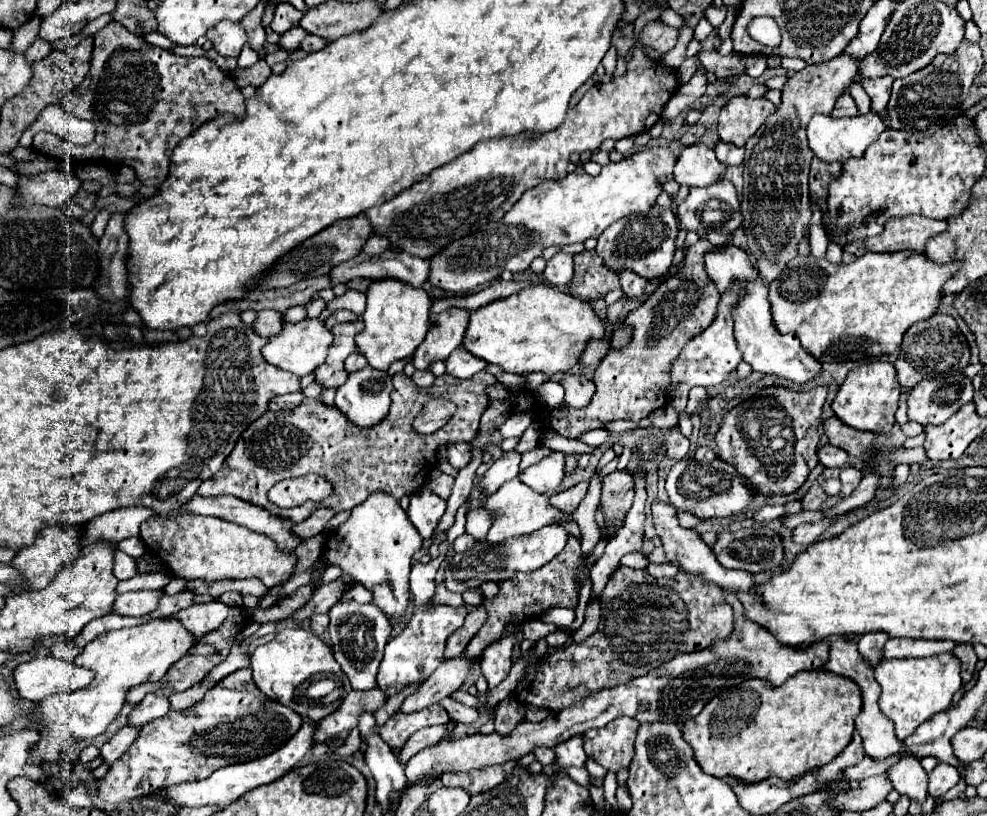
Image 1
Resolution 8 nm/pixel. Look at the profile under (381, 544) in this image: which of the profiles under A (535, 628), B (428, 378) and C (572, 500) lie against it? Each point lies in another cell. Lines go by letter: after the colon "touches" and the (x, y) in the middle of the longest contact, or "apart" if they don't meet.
A: apart
B: apart
C: apart

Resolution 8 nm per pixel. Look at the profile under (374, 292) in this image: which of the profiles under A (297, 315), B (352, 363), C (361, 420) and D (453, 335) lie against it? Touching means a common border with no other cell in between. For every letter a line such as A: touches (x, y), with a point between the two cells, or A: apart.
A: apart
B: touches (362, 356)
C: touches (377, 368)
D: touches (425, 335)

